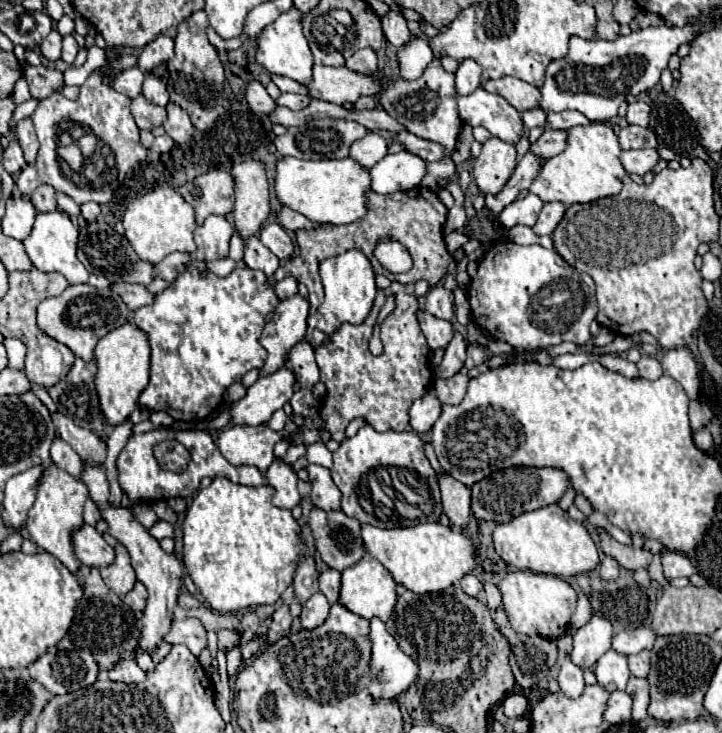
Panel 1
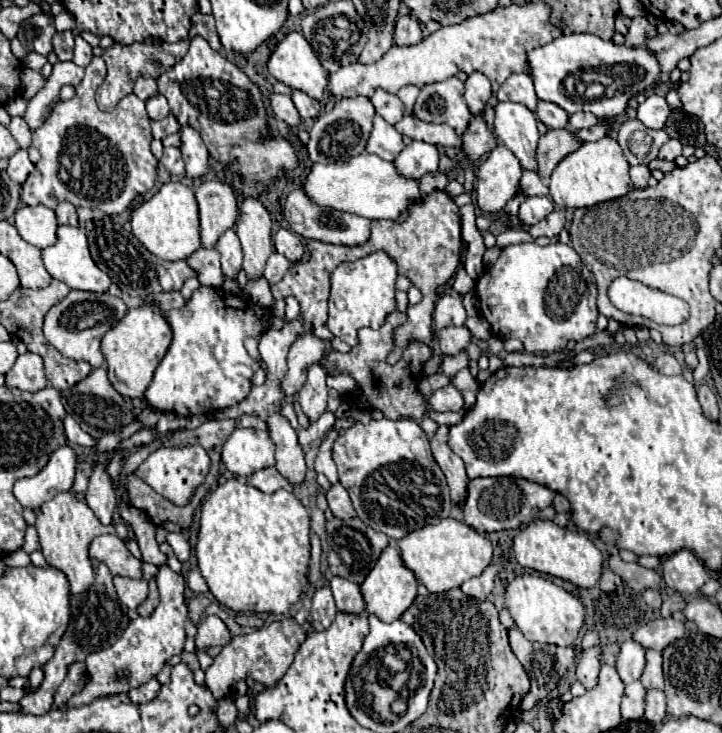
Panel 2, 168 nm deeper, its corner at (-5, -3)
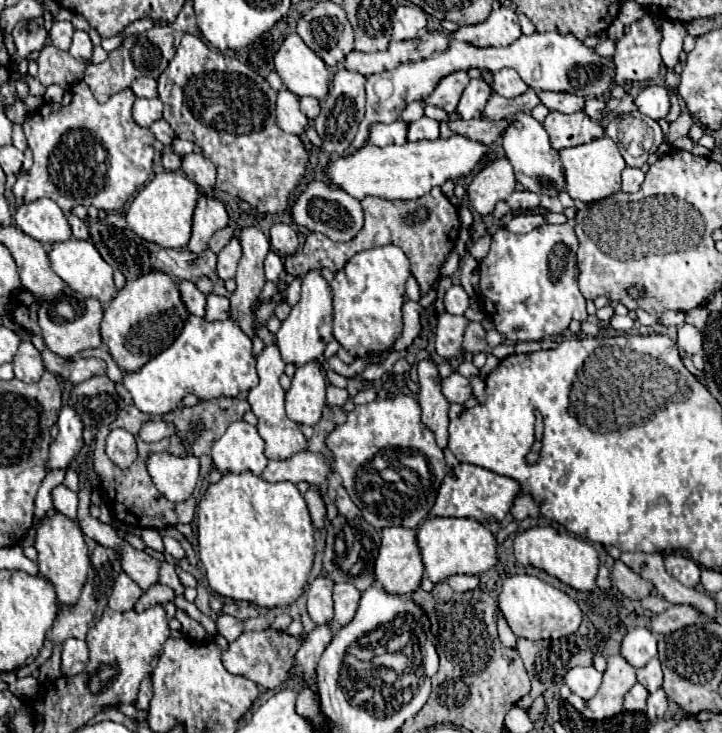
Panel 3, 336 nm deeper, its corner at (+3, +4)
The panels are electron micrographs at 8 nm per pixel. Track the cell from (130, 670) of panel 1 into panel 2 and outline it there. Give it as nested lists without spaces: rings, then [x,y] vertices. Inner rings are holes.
[[[154,678],[154,680],[150,680],[148,684],[144,684],[142,688],[130,690],[128,696],[130,696],[130,700],[132,700],[134,704],[146,704],[146,702],[154,700],[154,698],[158,696],[158,692],[160,692],[160,682]]]

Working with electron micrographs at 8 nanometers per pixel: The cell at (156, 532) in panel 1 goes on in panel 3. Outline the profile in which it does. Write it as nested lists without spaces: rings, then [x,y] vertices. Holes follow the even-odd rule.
[[[164,537],[164,547],[166,547],[166,553],[174,559],[174,561],[180,561],[186,557],[186,551],[182,547],[182,543],[174,537]]]

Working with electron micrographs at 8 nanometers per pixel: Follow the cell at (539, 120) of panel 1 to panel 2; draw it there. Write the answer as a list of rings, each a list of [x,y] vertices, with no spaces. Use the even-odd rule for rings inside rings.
[[[538,102],[538,110],[536,110],[538,118],[550,126],[550,128],[566,128],[568,126],[568,112],[562,110],[558,104],[554,102]]]

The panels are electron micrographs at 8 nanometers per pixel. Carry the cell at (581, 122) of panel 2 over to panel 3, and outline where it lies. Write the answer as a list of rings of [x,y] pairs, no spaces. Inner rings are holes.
[[[586,99],[586,105],[582,107],[582,113],[586,113],[586,117],[590,117],[592,121],[600,121],[602,119],[602,109],[604,109],[604,101],[602,99]]]

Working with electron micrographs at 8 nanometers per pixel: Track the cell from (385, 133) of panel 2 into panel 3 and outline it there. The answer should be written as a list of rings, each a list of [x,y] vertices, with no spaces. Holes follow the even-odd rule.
[[[404,121],[394,123],[374,123],[370,127],[370,145],[386,147],[386,145],[404,145],[406,143],[406,129],[408,125]]]

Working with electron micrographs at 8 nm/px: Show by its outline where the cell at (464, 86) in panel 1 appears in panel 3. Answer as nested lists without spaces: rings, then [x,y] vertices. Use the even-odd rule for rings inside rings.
[[[470,79],[470,83],[462,93],[456,113],[462,119],[478,119],[482,115],[488,97],[490,97],[490,85],[484,79]]]

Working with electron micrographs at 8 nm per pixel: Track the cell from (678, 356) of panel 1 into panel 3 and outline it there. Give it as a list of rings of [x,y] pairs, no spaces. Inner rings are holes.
[[[685,323],[677,331],[677,345],[689,355],[704,354],[702,331]]]

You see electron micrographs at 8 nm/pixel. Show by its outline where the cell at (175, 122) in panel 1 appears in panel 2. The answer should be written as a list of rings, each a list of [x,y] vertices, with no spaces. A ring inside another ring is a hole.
[[[184,126],[182,130],[182,158],[186,162],[186,176],[188,178],[200,178],[210,170],[210,154],[204,146],[198,132],[190,126]]]

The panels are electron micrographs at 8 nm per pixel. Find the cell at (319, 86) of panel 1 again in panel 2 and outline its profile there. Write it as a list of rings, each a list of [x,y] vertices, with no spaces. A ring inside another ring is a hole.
[[[526,4],[526,6],[508,6],[496,8],[494,12],[474,16],[456,26],[444,26],[438,32],[432,32],[420,44],[414,46],[392,46],[378,62],[374,64],[350,64],[342,66],[338,72],[330,74],[328,90],[336,96],[372,96],[374,90],[386,88],[388,92],[398,92],[402,86],[416,84],[424,86],[430,82],[446,80],[458,70],[472,74],[482,72],[492,82],[496,92],[500,84],[514,72],[526,72],[526,52],[530,48],[548,44],[558,38],[560,32],[548,20],[550,8],[546,4]]]

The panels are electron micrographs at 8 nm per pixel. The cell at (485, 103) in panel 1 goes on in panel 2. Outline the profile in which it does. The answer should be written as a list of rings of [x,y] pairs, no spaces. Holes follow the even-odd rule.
[[[500,102],[496,106],[494,132],[500,142],[516,154],[524,170],[538,170],[536,146],[540,134],[536,128],[536,118],[528,108],[514,102]]]

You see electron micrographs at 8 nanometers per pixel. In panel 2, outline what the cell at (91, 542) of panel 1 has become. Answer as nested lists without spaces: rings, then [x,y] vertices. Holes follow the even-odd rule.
[[[96,536],[90,544],[90,558],[104,562],[116,576],[142,578],[142,560],[134,558],[118,536]]]

